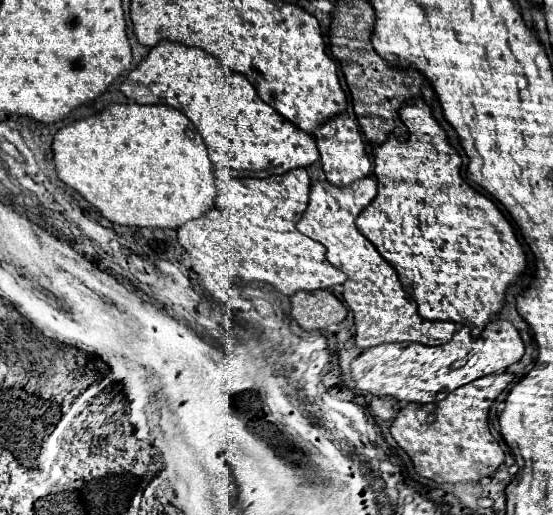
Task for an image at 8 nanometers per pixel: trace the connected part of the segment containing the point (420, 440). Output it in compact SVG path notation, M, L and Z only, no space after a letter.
M511 372L491 374L453 390L437 404L407 404L393 420L391 436L409 454L415 472L433 482L461 484L493 476L505 454L489 432L489 408L511 382Z

